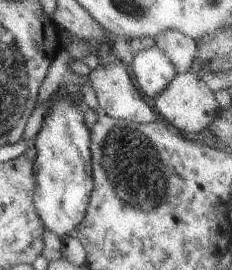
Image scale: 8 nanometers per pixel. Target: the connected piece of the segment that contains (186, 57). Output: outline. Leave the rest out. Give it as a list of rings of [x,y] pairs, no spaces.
[[[163,30],[154,37],[155,45],[169,58],[177,74],[191,71],[191,64],[197,61],[196,41],[175,30]]]

